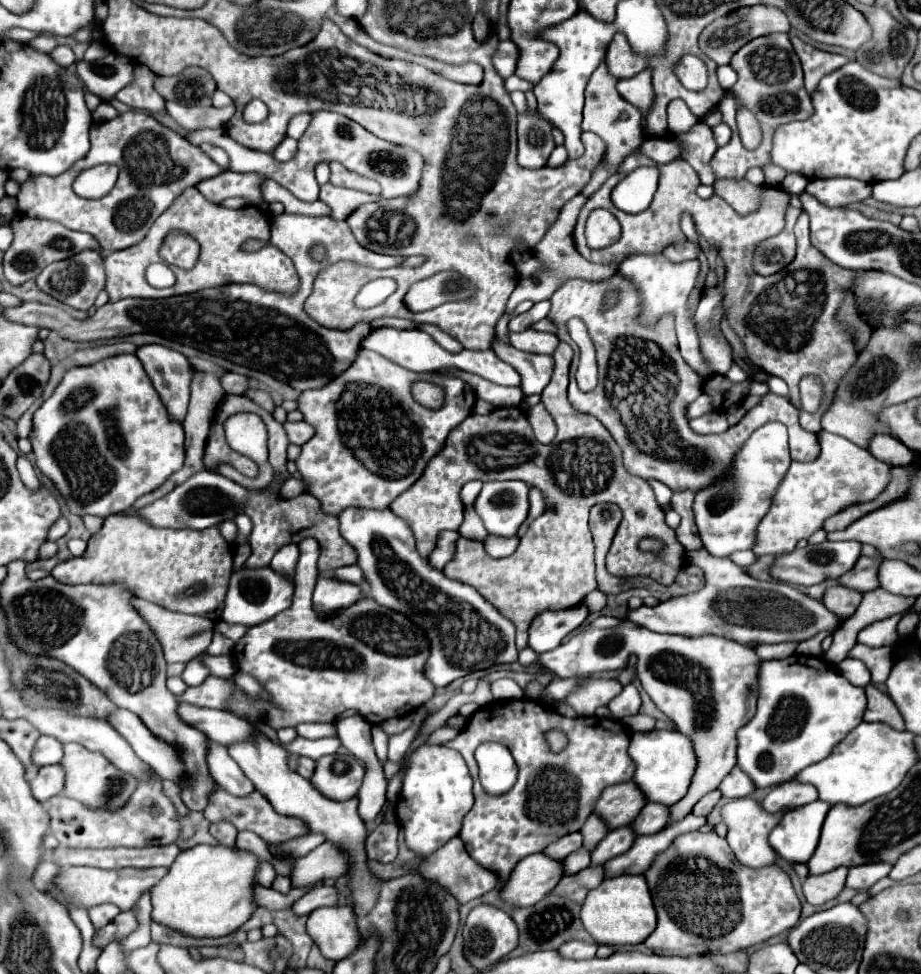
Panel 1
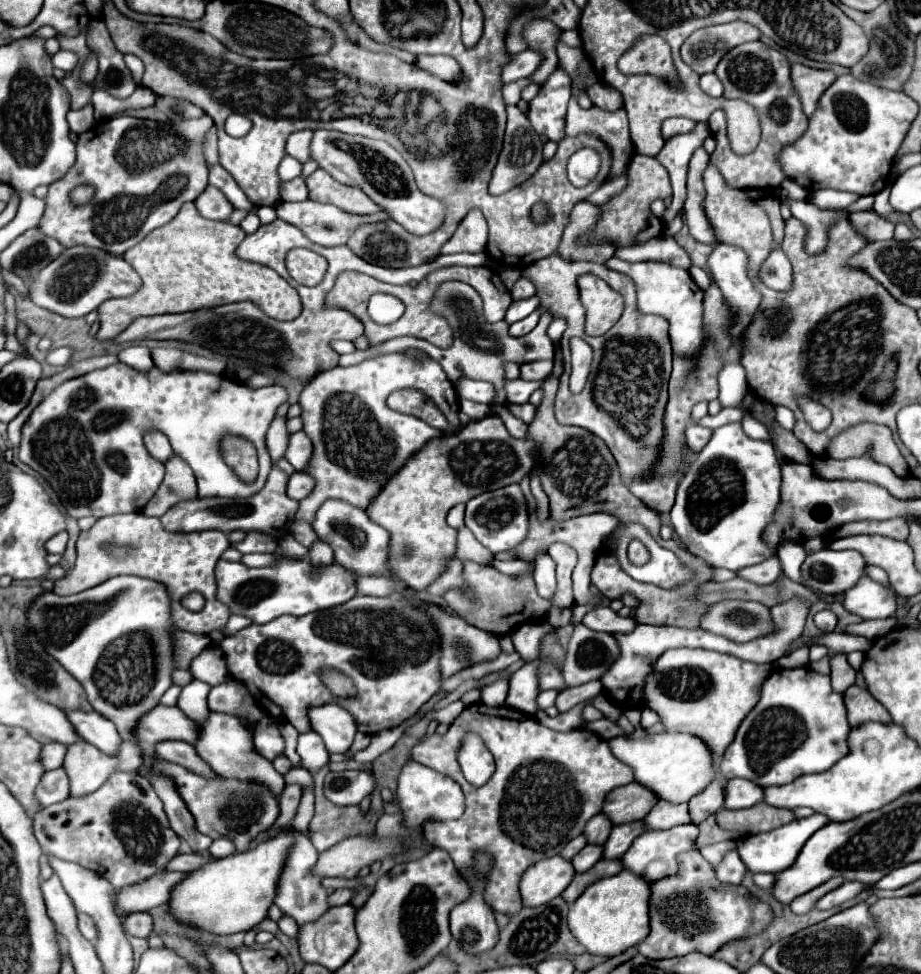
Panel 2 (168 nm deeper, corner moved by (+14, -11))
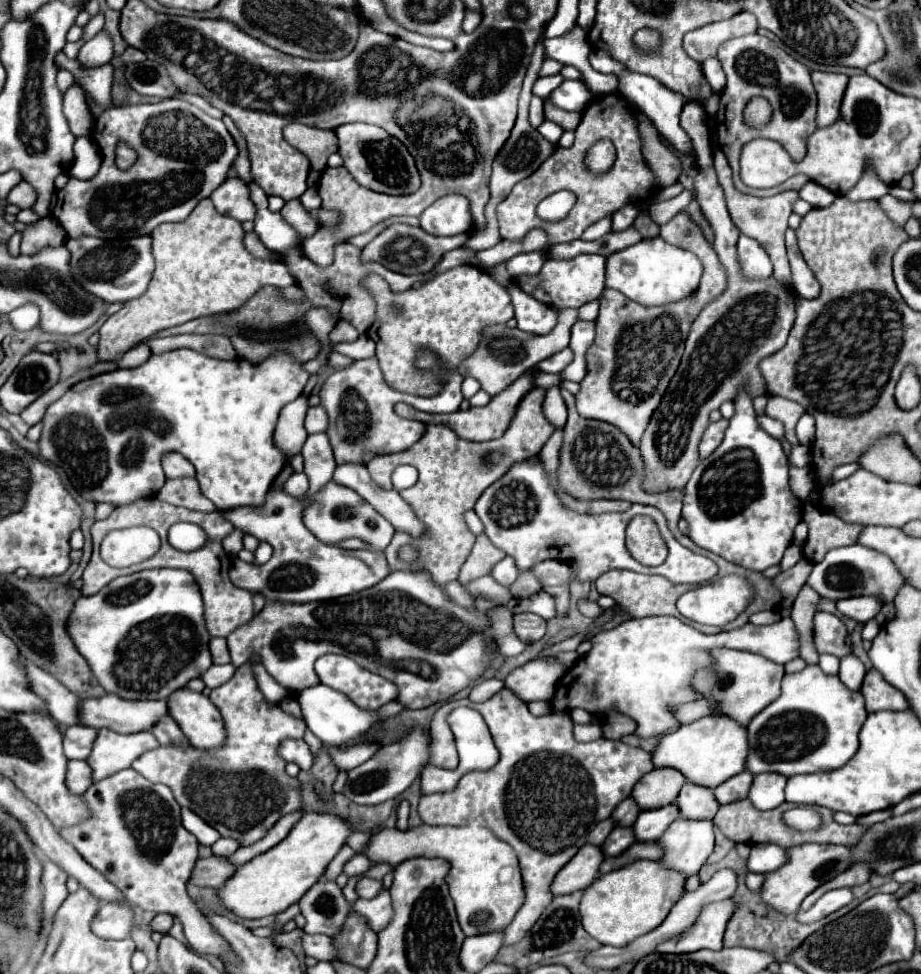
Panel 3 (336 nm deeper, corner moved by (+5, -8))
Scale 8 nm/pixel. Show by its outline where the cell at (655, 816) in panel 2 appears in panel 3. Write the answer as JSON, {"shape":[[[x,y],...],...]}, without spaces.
{"shape":[[[686,783],[676,799],[682,817],[688,819],[712,819],[720,809],[720,803],[714,797],[714,791],[696,783]]]}

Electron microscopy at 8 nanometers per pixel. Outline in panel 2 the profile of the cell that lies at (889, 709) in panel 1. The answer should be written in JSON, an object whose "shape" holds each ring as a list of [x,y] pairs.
{"shape":[[[851,686],[843,696],[845,696],[845,706],[847,706],[851,728],[857,728],[865,722],[881,722],[881,724],[891,722],[891,716],[883,708],[883,704],[877,702],[865,688]]]}

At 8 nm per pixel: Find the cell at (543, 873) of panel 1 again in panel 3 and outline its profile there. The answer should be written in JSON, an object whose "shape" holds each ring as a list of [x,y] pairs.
{"shape":[[[584,845],[574,859],[562,867],[562,871],[556,875],[554,883],[552,883],[552,893],[554,895],[566,895],[566,893],[574,893],[578,889],[586,889],[594,883],[594,879],[598,877],[598,867],[604,861],[604,853],[602,847],[598,845]]]}

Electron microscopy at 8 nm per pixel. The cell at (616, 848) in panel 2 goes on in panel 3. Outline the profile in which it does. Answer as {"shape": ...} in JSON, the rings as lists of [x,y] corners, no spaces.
{"shape":[[[670,803],[668,807],[660,807],[660,809],[650,809],[650,811],[642,811],[636,819],[634,833],[636,833],[636,841],[656,841],[662,837],[662,833],[670,827],[670,823],[674,819],[680,817],[678,805]]]}

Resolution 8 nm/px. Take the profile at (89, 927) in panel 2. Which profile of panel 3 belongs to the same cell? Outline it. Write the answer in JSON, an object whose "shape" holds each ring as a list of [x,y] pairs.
{"shape":[[[104,903],[92,923],[98,937],[126,939],[134,927],[134,907],[130,903]]]}

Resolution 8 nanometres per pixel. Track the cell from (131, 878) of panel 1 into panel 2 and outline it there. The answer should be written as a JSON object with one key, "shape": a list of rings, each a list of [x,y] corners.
{"shape":[[[161,872],[153,874],[149,882],[137,882],[137,886],[129,886],[129,890],[117,890],[117,912],[145,912],[155,906],[161,906],[169,900],[171,888],[183,878],[181,872]]]}

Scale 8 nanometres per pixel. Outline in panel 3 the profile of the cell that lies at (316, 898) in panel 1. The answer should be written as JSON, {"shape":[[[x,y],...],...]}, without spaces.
{"shape":[[[362,877],[356,885],[358,895],[364,899],[374,899],[378,895],[378,891],[382,891],[382,889],[384,889],[382,879],[370,879],[370,877]]]}

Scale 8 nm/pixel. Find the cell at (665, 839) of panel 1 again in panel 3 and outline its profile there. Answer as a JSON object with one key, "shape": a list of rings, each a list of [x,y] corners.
{"shape":[[[676,819],[658,839],[664,849],[662,863],[694,875],[706,863],[714,849],[714,823],[710,819]]]}

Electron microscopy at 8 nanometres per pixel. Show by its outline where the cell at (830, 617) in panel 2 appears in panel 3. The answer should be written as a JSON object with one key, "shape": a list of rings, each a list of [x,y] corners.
{"shape":[[[818,611],[814,615],[814,647],[818,655],[828,653],[838,659],[852,653],[852,647],[846,643],[846,625],[832,613]]]}

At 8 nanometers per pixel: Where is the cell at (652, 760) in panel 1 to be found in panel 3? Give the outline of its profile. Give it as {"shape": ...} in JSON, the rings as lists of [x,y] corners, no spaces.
{"shape":[[[710,715],[694,723],[682,725],[680,729],[664,735],[658,749],[652,755],[652,761],[656,767],[674,767],[682,771],[690,783],[714,789],[726,779],[734,777],[738,771],[744,771],[746,755],[748,755],[746,727],[738,725],[730,717]]]}

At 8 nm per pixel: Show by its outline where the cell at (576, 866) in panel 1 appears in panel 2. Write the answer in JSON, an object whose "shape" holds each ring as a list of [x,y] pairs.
{"shape":[[[587,844],[571,862],[573,862],[573,868],[575,868],[575,872],[579,874],[579,872],[585,872],[585,870],[589,870],[595,862],[599,862],[601,860],[601,852],[603,852],[603,848],[601,846],[591,846],[591,844]]]}

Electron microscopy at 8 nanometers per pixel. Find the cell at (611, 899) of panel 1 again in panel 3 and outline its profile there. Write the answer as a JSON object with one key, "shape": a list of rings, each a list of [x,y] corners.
{"shape":[[[634,861],[630,867],[600,875],[588,889],[584,889],[580,903],[582,925],[602,945],[624,947],[632,939],[656,929],[666,919],[670,907],[674,907],[686,893],[686,879],[688,875],[662,867],[660,861]]]}

